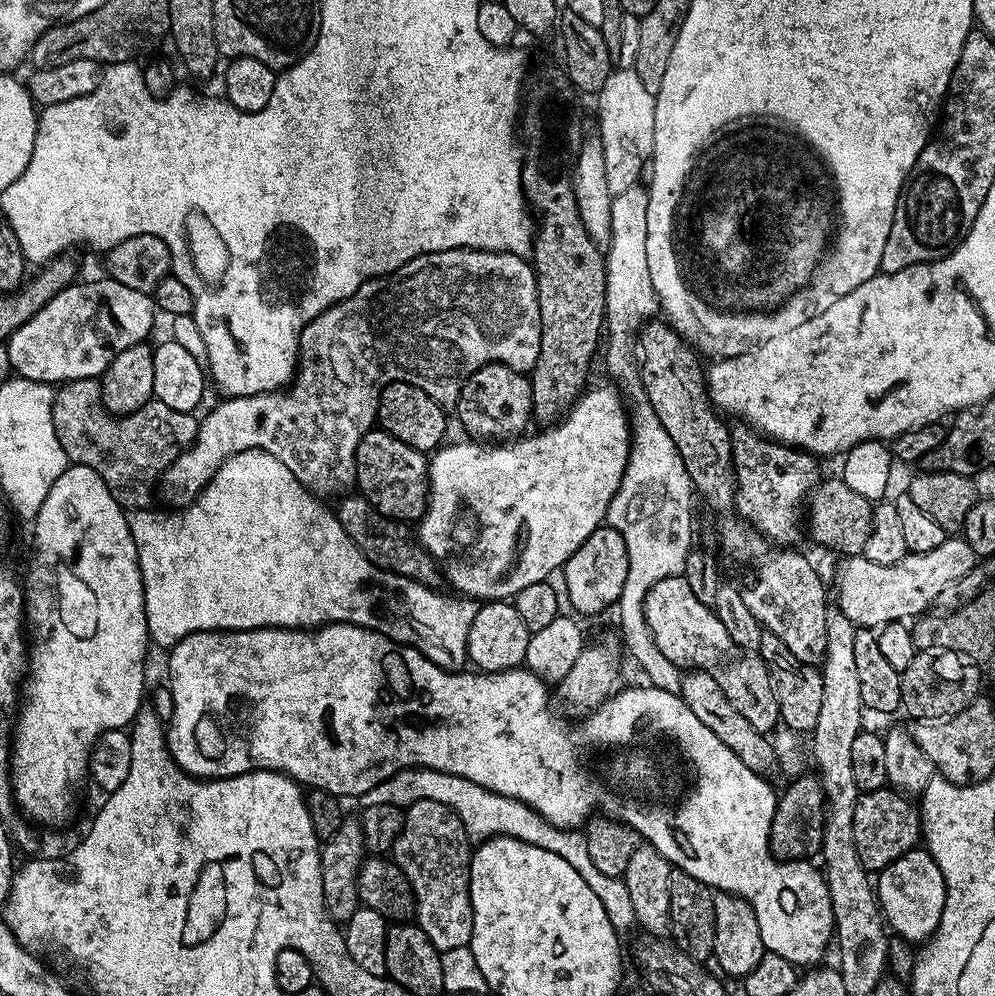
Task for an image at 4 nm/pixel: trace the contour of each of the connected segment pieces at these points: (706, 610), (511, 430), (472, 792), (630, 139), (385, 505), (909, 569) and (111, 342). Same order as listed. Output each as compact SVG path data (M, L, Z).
M683 575L664 578L651 586L644 600L644 608L650 634L666 658L685 669L710 674L710 678L722 686L734 710L738 710L738 714L742 714L754 730L768 734L775 724L781 723L780 704L776 700L776 689L772 687L772 676L764 659L732 642L715 611L694 598L694 590L690 590Z
M487 364L462 386L460 397L456 400L454 411L460 415L460 424L469 432L471 439L476 442L507 442L519 437L525 431L532 414L532 381L523 372L515 372L505 364Z
M413 766L405 772L391 776L386 782L374 786L374 790L362 793L358 798L358 804L361 809L380 804L409 806L422 799L429 799L430 802L442 803L449 807L461 819L473 841L483 842L491 840L494 836L509 836L518 838L530 846L550 850L558 854L558 858L566 858L566 862L570 862L570 866L574 866L574 870L578 870L578 874L586 878L586 886L590 886L590 890L598 894L598 902L602 902L602 907L606 909L606 918L610 918L616 933L625 934L624 932L637 927L634 906L630 899L630 890L626 890L626 882L621 877L602 874L602 870L594 866L594 861L590 858L590 850L584 841L585 833L554 826L548 820L543 820L529 804L523 804L520 800L491 792L454 774Z
M634 68L613 69L602 91L597 93L600 133L598 139L606 158L606 184L613 197L639 183L639 176L651 161L654 148L655 93L642 86Z
M383 430L368 432L358 442L356 451L356 488L359 495L365 496L368 505L378 510L383 516L401 522L416 522L428 510L428 462L429 457L423 452L398 442L391 434Z
M945 538L942 546L907 554L893 565L878 565L863 554L849 556L843 563L840 568L840 612L854 625L879 630L885 624L908 622L929 611L946 586L957 584L970 574L978 564L978 558L964 539Z
M111 278L92 280L89 284L73 282L69 288L62 289L34 318L24 323L13 336L6 341L8 360L17 377L21 380L33 380L43 384L59 386L69 380L90 380L104 375L104 371L114 362L122 350L135 344L145 343L152 332L152 319L158 316L154 300L149 293L130 290L122 282Z

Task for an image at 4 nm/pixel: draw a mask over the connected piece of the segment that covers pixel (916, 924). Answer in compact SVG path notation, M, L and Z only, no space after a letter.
M926 850L907 852L902 858L886 866L875 877L876 898L882 902L882 915L887 927L904 940L927 941L936 933L946 902L946 886L938 862Z

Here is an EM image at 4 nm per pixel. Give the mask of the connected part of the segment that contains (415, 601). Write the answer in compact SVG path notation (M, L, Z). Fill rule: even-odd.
M251 448L245 452L239 452L236 456L229 456L225 460L212 479L205 488L202 489L196 501L193 504L189 504L187 508L183 509L179 514L168 514L172 516L159 516L158 513L152 512L148 508L133 508L127 513L128 525L130 526L130 534L134 538L134 546L136 547L136 553L140 559L140 573L142 574L142 582L144 583L144 609L146 610L146 622L148 623L148 634L153 645L161 644L164 650L171 649L173 644L177 644L182 638L186 638L190 634L195 632L241 632L242 630L254 630L255 628L303 628L305 630L311 630L320 627L321 624L357 624L363 628L369 628L375 632L382 633L383 636L389 636L391 640L397 642L403 642L407 647L416 648L426 658L430 658L430 662L434 662L439 668L445 668L447 672L461 671L469 663L468 659L468 631L470 626L474 622L476 617L476 610L478 607L477 601L471 598L455 598L451 600L450 597L440 597L438 593L432 592L436 590L430 590L429 585L421 584L418 580L409 580L407 576L401 576L399 574L390 574L385 568L378 568L374 562L370 562L362 554L362 550L358 550L358 546L354 546L354 542L350 542L350 534L346 534L346 530L342 530L340 520L336 517L335 511L323 508L321 501L312 493L308 492L298 482L298 478L294 478L294 474L290 470L286 470L286 466L282 462L278 462L278 458L274 458L268 452L262 452L259 448Z

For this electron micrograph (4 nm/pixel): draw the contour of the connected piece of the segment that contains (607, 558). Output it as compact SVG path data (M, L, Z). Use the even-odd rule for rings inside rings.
M601 526L574 550L562 569L564 588L568 591L568 600L572 603L573 613L581 612L584 616L592 616L603 608L610 609L617 603L622 594L622 586L627 574L626 542L618 530L609 526Z

